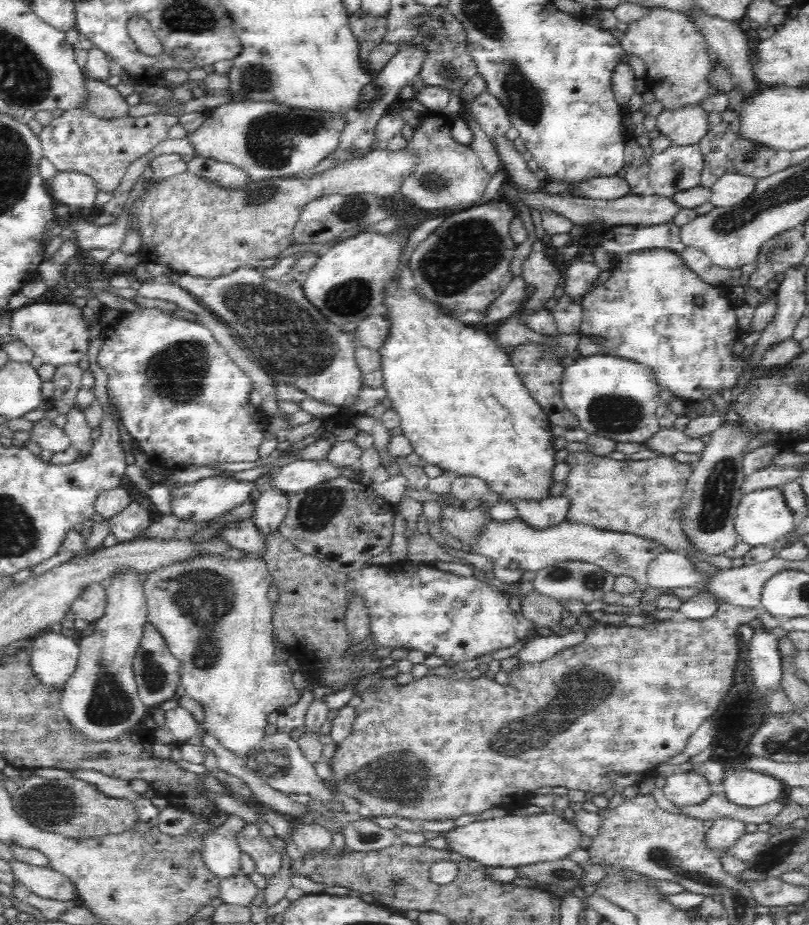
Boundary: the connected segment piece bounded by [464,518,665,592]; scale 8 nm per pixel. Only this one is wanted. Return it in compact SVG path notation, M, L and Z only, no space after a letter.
M520 518L505 524L492 522L472 543L464 545L472 547L485 561L496 565L514 560L518 562L518 568L530 572L564 561L594 563L614 576L632 577L636 581L637 589L643 592L649 588L646 574L648 563L665 551L660 543L634 534L602 531L586 524L567 521L550 529L534 530Z

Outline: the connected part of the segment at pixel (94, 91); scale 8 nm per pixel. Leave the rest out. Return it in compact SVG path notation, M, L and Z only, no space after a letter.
M85 80L87 90L88 111L101 120L114 120L114 118L124 118L129 114L129 105L126 99L116 91L115 87L107 82Z

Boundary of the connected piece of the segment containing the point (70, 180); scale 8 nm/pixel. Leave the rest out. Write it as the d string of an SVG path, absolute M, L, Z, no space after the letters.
M64 171L59 172L48 184L51 197L61 204L76 209L96 207L96 194L99 188L90 176L80 172Z

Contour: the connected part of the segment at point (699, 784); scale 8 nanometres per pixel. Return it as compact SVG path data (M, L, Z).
M680 769L665 779L662 791L678 807L696 806L712 794L710 784L700 773Z

